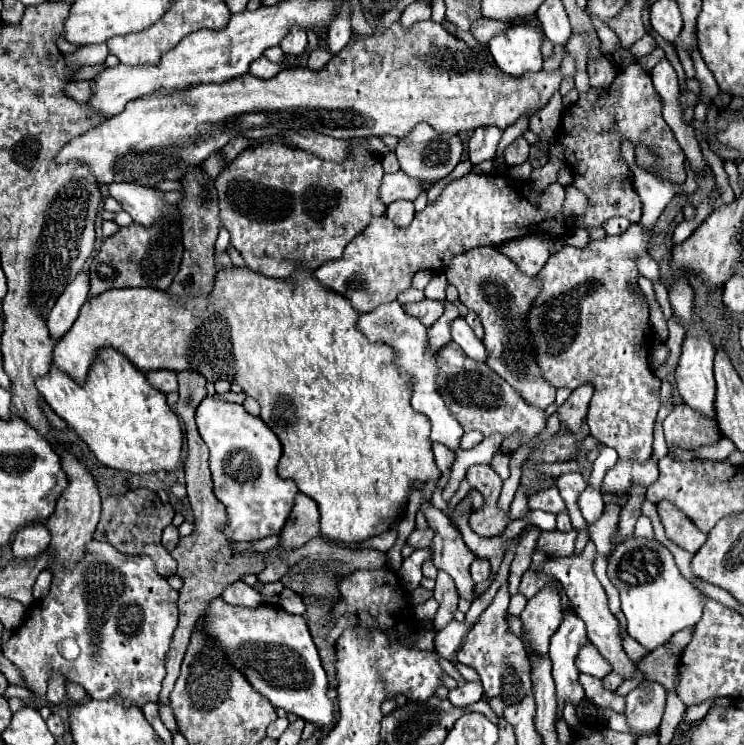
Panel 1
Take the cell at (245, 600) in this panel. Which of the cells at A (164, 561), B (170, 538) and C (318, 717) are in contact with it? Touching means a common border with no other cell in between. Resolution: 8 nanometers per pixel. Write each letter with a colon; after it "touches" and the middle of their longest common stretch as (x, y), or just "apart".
A: apart
B: apart
C: touches (239, 605)

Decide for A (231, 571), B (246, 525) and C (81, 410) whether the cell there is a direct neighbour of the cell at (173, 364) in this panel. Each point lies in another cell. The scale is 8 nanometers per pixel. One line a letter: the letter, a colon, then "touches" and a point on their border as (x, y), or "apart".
A: touches (194, 370)
B: touches (281, 454)
C: touches (93, 361)

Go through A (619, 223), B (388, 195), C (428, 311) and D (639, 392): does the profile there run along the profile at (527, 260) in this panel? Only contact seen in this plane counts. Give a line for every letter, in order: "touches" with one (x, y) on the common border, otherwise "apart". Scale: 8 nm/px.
A: apart
B: apart
C: apart
D: touches (543, 265)

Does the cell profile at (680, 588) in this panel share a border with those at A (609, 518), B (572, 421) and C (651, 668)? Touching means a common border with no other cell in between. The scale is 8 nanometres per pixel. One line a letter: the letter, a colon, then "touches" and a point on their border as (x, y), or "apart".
A: touches (613, 550)
B: apart
C: touches (658, 646)

